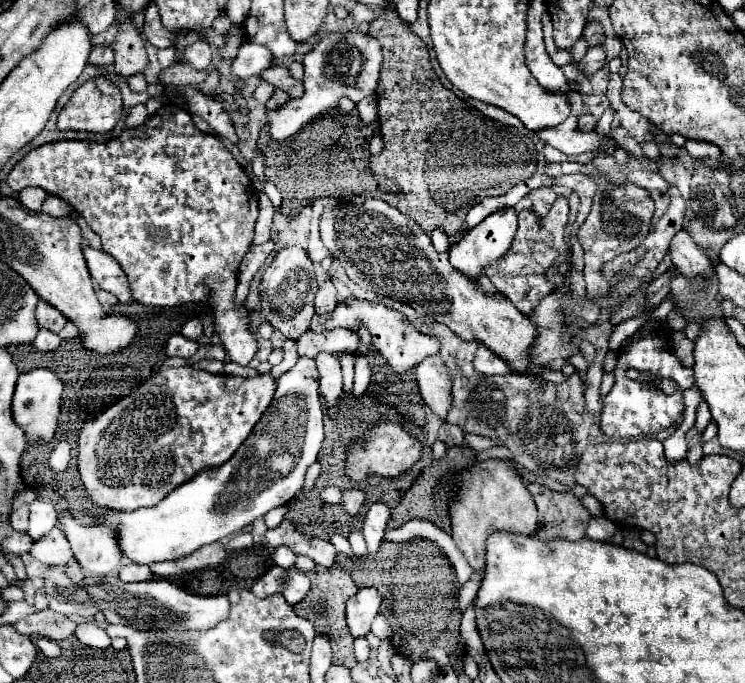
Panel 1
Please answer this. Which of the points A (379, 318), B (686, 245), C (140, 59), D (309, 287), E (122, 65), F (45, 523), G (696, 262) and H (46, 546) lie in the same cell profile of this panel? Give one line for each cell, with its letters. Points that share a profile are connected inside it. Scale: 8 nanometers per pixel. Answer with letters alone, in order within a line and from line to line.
A
B G
C E
D
F
H

